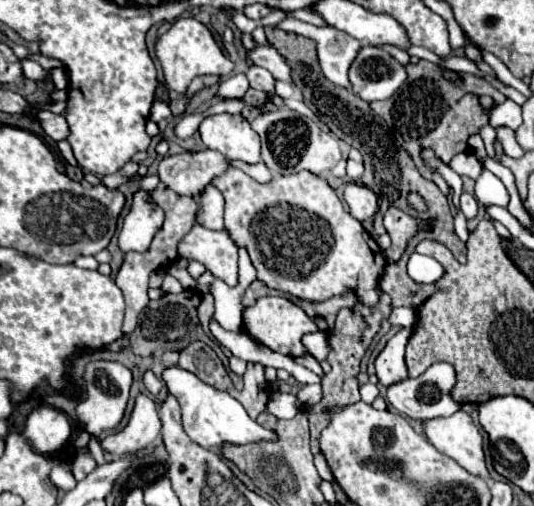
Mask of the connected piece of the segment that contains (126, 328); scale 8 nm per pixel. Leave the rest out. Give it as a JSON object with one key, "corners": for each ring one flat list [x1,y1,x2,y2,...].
{"corners":[[159,183,153,191,151,191,151,197,153,201,163,207,165,211,165,223,161,227,161,231,153,237,153,243,147,251,139,253,139,251,127,251,125,257,123,257,123,263,119,267,119,273,117,273,117,287,123,291,123,297,125,297,125,319,123,319,123,333,131,333,137,325,137,317,139,313,143,311,143,307,147,307,149,303,149,297,147,297,147,287,149,287,149,275,153,271,161,271,165,269,167,265,175,263,179,259,179,253,177,253,177,245,179,241,183,239,183,235,187,235,187,231,191,231,191,227,195,225,195,211,197,211,197,203,193,197,187,197,187,195,179,195,175,193,173,189,169,189,167,185]]}

